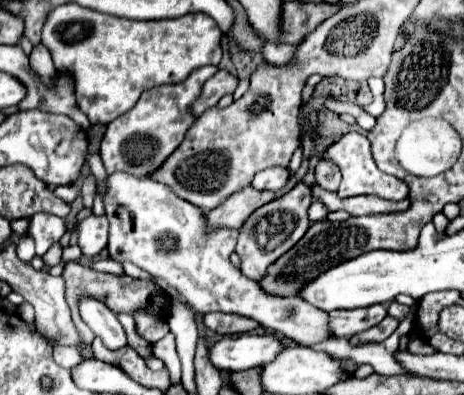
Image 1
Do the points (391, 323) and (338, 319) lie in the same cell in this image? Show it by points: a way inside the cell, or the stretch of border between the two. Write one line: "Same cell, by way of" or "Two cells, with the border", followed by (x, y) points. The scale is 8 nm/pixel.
Two cells, with the border (359, 337), (361, 332), (364, 332), (365, 330), (369, 330), (369, 328), (376, 326), (381, 320), (383, 320), (383, 318), (385, 318), (387, 314)

